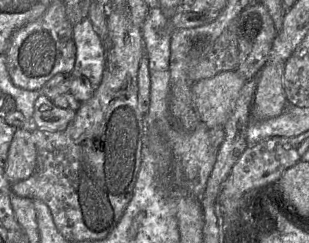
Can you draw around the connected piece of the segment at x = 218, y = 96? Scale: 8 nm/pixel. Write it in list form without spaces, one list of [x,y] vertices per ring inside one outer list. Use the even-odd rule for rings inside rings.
[[[230,70],[192,84],[192,100],[206,127],[224,127],[245,82],[235,70]]]

